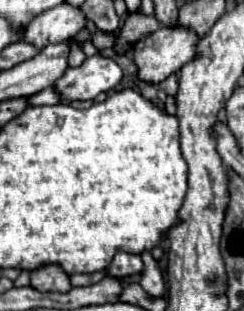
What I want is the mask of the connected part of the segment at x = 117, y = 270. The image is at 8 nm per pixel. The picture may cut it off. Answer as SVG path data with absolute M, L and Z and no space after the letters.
M117 252L111 266L107 268L109 276L117 276L117 278L127 278L133 276L137 272L143 270L143 262L139 254L129 254L129 252Z

